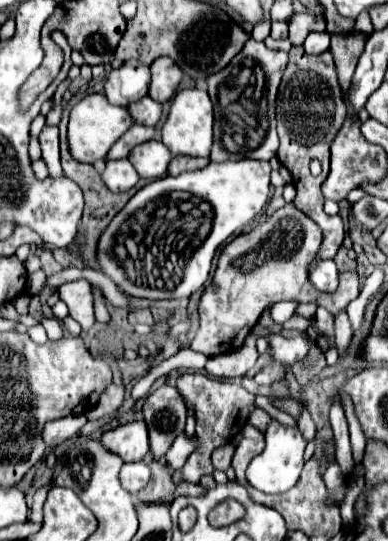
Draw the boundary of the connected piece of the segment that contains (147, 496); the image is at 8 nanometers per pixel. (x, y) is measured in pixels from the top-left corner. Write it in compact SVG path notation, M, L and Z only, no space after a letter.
M151 461L149 463L151 469L153 469L153 475L151 475L151 481L149 485L137 493L137 501L139 503L171 503L173 499L173 481L171 481L171 471L163 465L163 463L157 463L157 461Z

